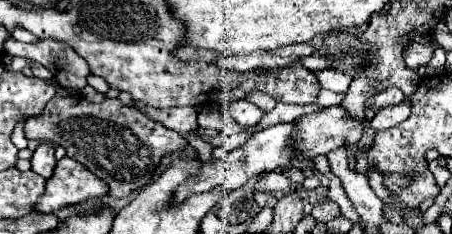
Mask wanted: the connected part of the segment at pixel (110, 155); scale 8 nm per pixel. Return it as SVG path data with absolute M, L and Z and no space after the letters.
M56 94L42 114L28 118L24 132L26 138L64 146L66 154L102 178L116 198L124 198L146 186L160 158L166 152L176 152L186 146L186 140L178 132L148 120L142 112L122 104L118 98L106 98L102 104L92 104L80 94Z

